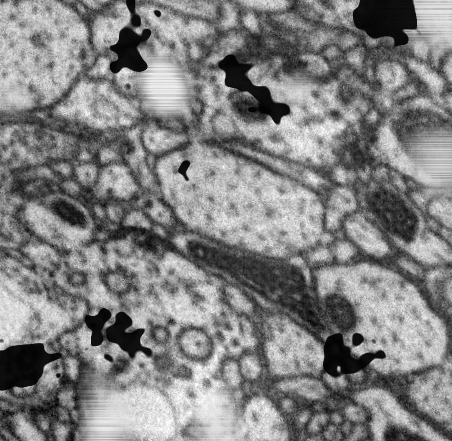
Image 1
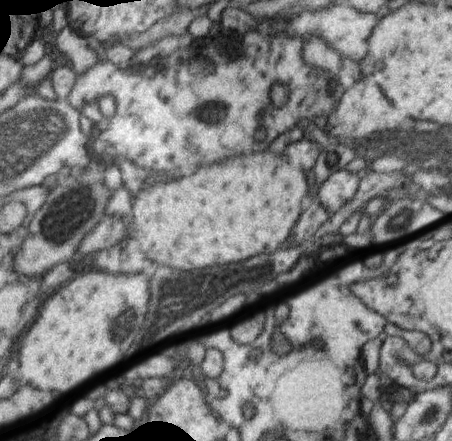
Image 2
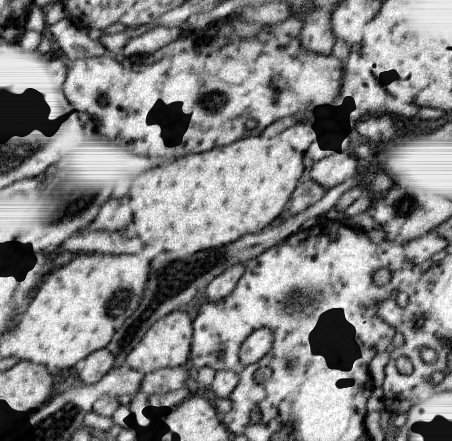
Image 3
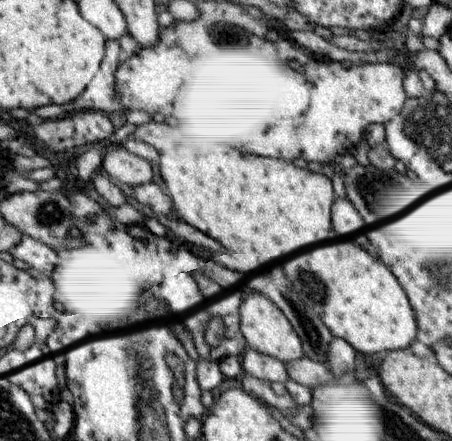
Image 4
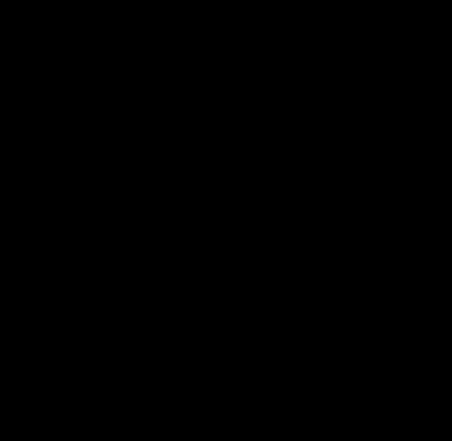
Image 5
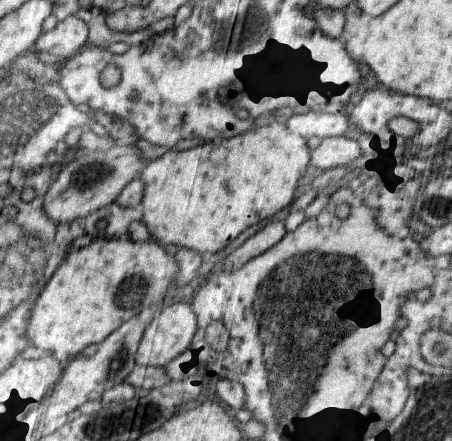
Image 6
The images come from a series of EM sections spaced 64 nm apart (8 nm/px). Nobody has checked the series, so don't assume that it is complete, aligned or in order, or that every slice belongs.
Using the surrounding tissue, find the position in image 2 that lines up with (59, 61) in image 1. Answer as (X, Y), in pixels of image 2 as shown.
(399, 74)

